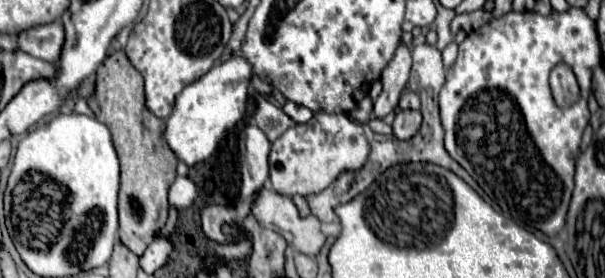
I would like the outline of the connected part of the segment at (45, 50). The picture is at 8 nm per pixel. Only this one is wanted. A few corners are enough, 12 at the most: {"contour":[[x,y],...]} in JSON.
{"contour":[[61,21],[21,33],[21,51],[57,63],[65,45]]}

